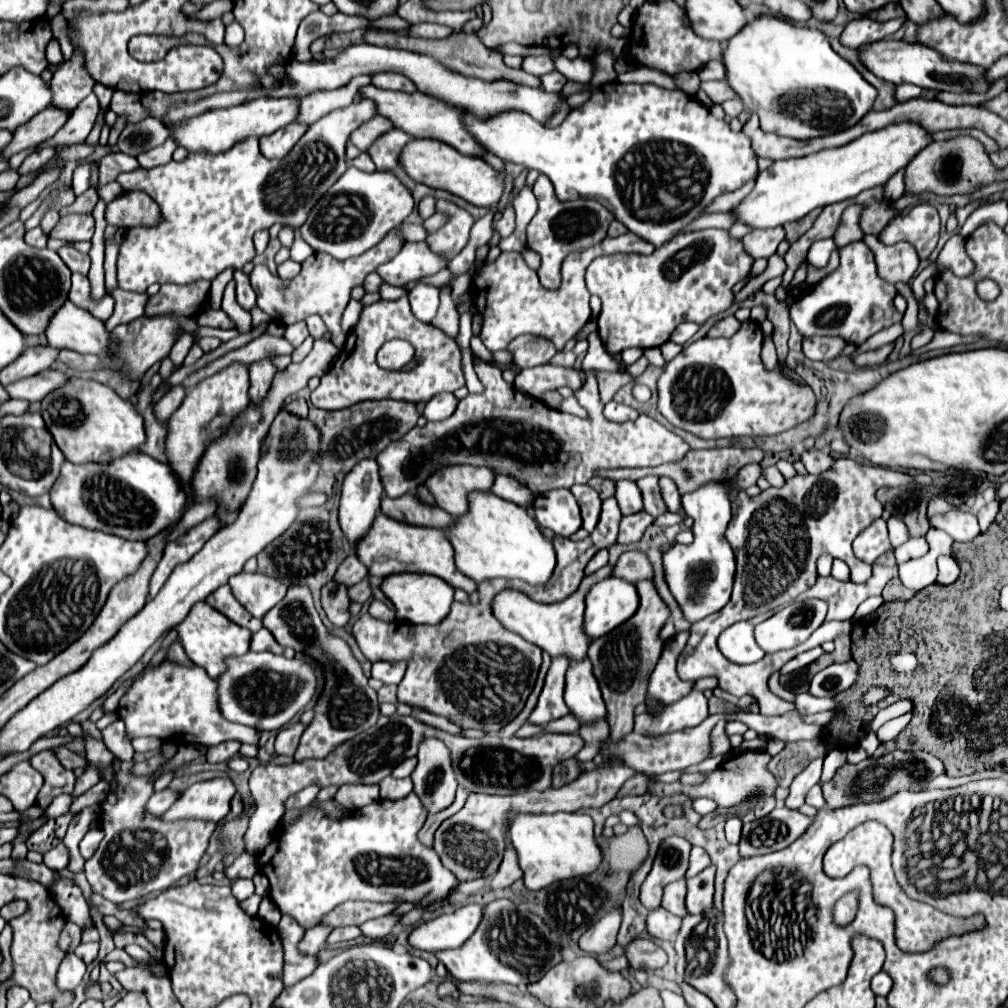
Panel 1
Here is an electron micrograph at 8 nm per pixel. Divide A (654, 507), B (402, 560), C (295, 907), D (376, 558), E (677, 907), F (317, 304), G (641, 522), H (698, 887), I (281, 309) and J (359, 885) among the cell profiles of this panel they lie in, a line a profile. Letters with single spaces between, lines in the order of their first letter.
A
B D
C J
E
F I
G
H

